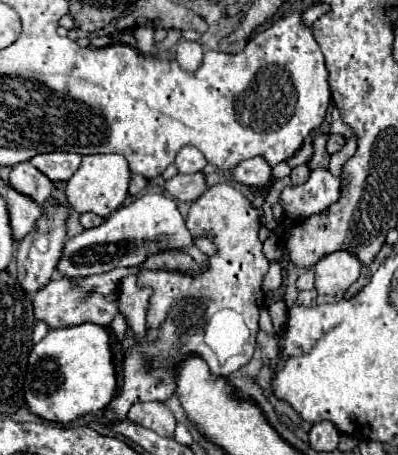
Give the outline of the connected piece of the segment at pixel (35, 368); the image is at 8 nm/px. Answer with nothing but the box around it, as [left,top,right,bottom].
[25,324,117,422]

